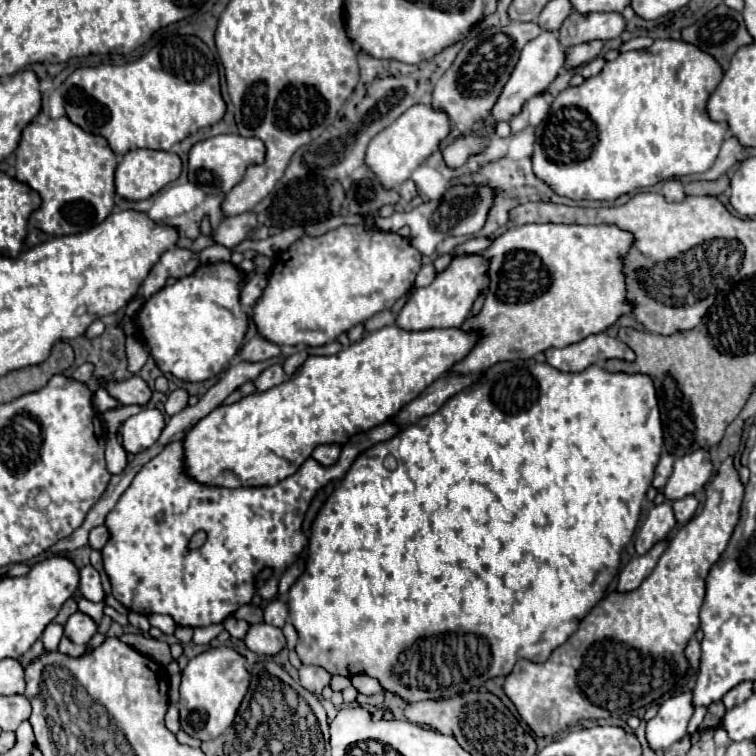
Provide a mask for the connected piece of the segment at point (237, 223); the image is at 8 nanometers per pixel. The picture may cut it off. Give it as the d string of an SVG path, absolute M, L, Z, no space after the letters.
M241 213L235 217L225 217L217 229L213 229L213 241L223 247L237 247L241 241L247 239L251 229L257 225L255 213Z

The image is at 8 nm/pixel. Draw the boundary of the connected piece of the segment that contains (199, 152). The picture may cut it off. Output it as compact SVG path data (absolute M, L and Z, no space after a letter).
M217 135L199 141L191 147L187 169L189 181L207 195L227 195L245 175L245 169L253 163L261 163L265 157L265 145L259 139L245 139L241 135Z

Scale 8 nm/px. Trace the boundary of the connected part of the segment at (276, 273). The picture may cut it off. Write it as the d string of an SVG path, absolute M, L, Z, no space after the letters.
M341 225L323 237L303 237L277 257L253 321L259 335L277 345L327 345L353 325L391 309L413 287L419 269L421 255L405 237L363 225Z

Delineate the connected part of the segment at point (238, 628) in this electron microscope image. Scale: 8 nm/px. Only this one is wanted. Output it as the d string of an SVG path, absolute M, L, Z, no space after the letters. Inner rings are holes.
M235 615L227 617L227 619L223 621L223 625L225 625L225 629L229 631L229 635L231 635L231 637L237 637L237 639L243 639L245 633L247 633L247 629L249 629L249 623L237 619Z

